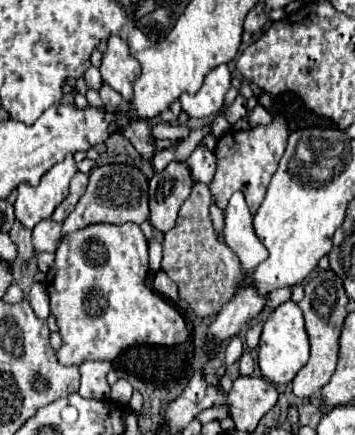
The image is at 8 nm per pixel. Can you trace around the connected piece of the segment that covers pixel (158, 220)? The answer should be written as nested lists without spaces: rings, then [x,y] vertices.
[[[169,162],[165,170],[155,172],[149,180],[149,222],[153,228],[167,232],[177,220],[177,212],[193,188],[193,178],[185,162]]]

